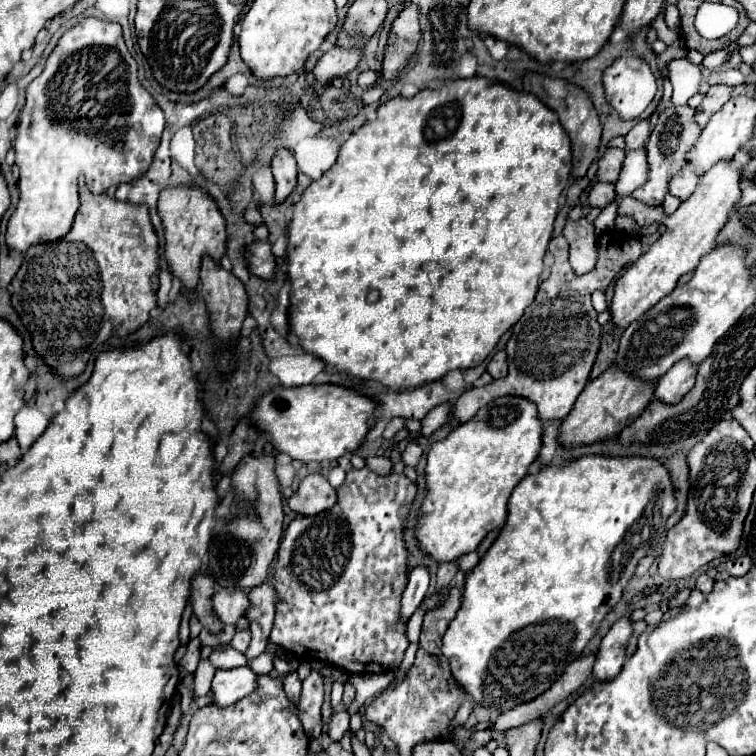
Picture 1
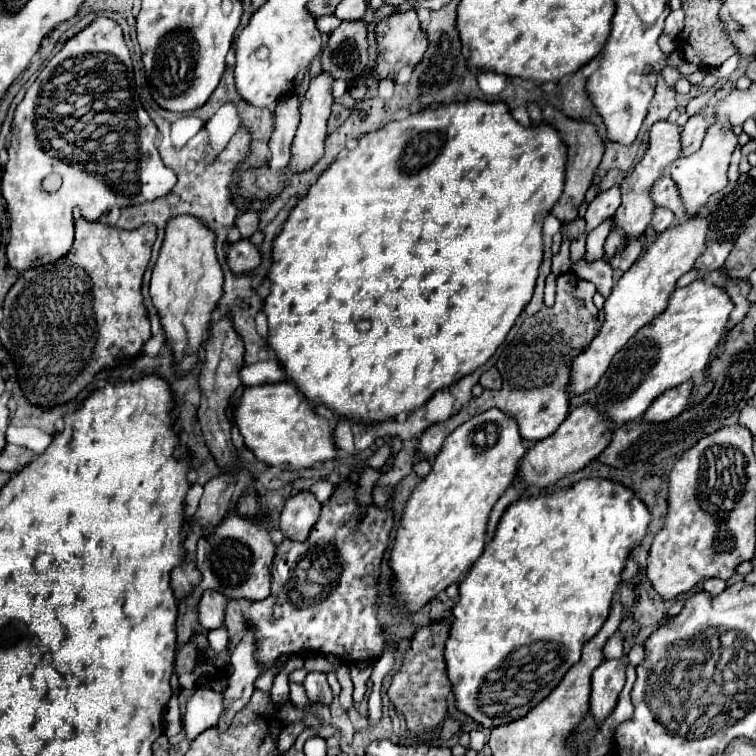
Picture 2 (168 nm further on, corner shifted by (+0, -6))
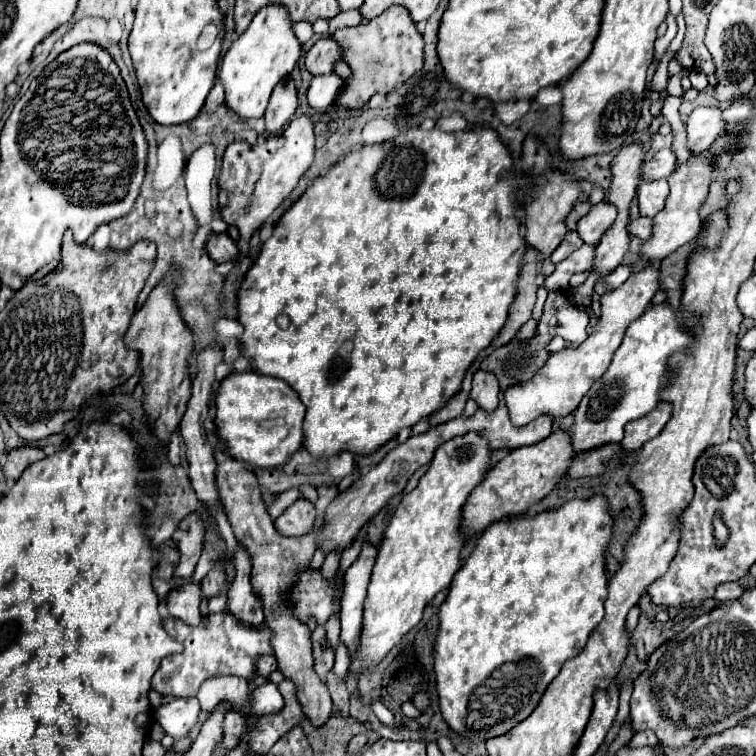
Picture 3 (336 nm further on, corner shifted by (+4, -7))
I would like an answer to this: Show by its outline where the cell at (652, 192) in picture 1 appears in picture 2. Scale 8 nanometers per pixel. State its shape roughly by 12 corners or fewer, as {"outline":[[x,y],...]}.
{"outline":[[655,122],[621,184],[613,220],[635,238],[651,224],[651,186],[681,156],[681,126]]}

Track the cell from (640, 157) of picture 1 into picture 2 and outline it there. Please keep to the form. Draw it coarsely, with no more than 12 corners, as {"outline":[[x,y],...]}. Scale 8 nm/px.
{"outline":[[611,218],[587,236],[587,260],[603,258]]}

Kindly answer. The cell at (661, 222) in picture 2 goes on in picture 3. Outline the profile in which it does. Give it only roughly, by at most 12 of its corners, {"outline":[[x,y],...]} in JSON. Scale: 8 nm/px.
{"outline":[[649,217],[631,219],[627,231],[633,237],[651,237],[651,219]]}

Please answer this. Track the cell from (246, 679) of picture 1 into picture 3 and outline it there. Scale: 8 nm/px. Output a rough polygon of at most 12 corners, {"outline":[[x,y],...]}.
{"outline":[[197,697],[173,699],[155,711],[169,737],[181,739],[197,723]]}

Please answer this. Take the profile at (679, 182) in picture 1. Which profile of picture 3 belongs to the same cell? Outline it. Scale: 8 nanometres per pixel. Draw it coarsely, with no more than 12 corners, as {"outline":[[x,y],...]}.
{"outline":[[665,179],[637,189],[639,211],[655,217],[669,195]]}

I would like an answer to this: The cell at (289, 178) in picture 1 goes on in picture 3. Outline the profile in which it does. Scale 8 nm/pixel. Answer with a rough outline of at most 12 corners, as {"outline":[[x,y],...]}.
{"outline":[[281,81],[265,111],[267,131],[279,131],[297,109],[293,81]]}

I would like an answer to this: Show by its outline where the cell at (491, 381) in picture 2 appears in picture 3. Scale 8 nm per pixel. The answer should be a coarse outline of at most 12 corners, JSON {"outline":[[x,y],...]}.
{"outline":[[479,369],[473,375],[471,399],[483,411],[499,405],[495,375]]}

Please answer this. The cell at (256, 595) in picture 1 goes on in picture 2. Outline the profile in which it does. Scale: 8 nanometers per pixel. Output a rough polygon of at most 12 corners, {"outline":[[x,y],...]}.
{"outline":[[247,628],[231,654],[233,674],[217,724],[227,730],[247,706],[261,674],[255,662],[255,630]]}

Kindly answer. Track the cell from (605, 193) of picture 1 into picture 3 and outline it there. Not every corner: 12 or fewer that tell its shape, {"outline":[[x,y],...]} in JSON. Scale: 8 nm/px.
{"outline":[[599,203],[579,219],[583,243],[597,245],[615,221],[615,207]]}

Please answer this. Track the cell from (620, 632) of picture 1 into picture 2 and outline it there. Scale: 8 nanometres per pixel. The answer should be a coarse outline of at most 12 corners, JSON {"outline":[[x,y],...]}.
{"outline":[[605,660],[591,676],[591,712],[605,720],[625,686],[625,664]]}

